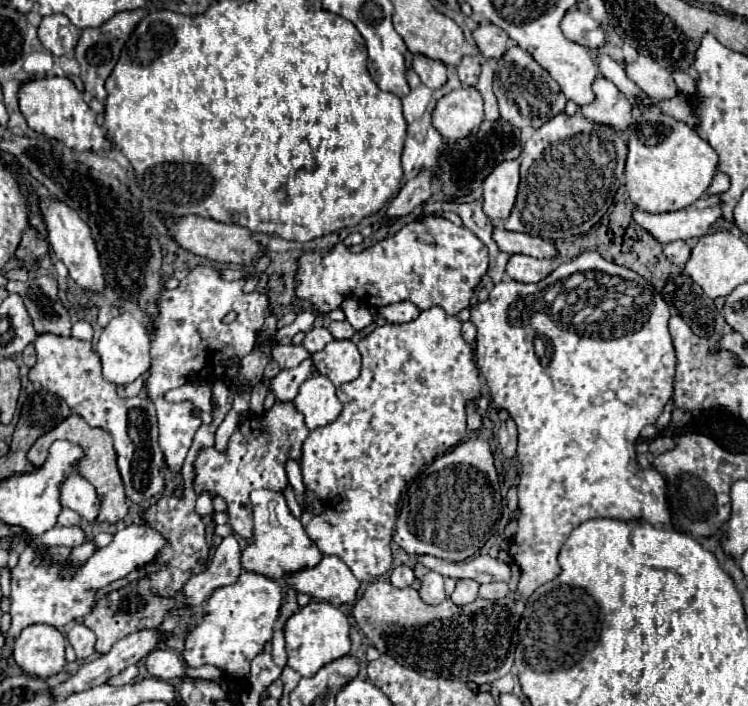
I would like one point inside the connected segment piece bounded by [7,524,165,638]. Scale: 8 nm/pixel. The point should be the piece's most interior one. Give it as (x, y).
(39, 593)

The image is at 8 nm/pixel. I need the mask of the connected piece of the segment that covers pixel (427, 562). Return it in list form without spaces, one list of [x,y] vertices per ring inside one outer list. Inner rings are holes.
[[[421,556],[419,562],[423,566],[427,566],[429,570],[439,572],[441,576],[449,576],[449,578],[471,578],[479,584],[489,584],[489,582],[509,582],[511,578],[511,570],[505,562],[499,562],[491,556],[477,556],[471,562],[445,562],[441,558],[435,556]]]

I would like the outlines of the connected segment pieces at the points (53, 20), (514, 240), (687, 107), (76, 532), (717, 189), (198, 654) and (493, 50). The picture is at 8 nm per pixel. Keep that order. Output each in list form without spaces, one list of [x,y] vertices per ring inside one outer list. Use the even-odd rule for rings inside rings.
[[[53,14],[53,16],[45,16],[39,24],[39,40],[41,44],[53,54],[53,56],[63,56],[65,50],[61,46],[61,40],[59,40],[59,28],[61,26],[67,26],[71,30],[71,34],[77,38],[79,36],[79,28],[75,28],[67,16],[63,14]]]
[[[501,226],[495,228],[495,242],[501,252],[507,254],[527,254],[533,258],[555,258],[557,250],[551,242],[545,242],[543,238],[521,234],[521,232],[509,232]]]
[[[679,96],[675,98],[669,98],[669,100],[661,100],[661,102],[653,102],[651,108],[657,108],[659,112],[667,114],[667,116],[673,116],[681,122],[687,122],[689,126],[695,126],[697,124],[697,118],[693,116],[693,108],[691,108],[691,102],[683,96],[683,100]]]
[[[53,526],[51,530],[41,534],[39,542],[45,548],[49,548],[49,546],[69,546],[69,548],[73,548],[73,546],[79,546],[79,544],[85,542],[85,534],[79,526],[69,526],[69,528]]]
[[[717,172],[713,182],[711,182],[711,186],[707,188],[707,194],[721,194],[721,192],[727,192],[727,190],[729,190],[729,178],[727,178],[727,174]]]
[[[243,570],[235,584],[217,588],[207,600],[201,622],[191,628],[185,638],[185,662],[195,668],[211,664],[223,670],[229,680],[245,682],[251,676],[251,660],[263,652],[267,642],[271,642],[281,602],[283,588],[277,580]]]
[[[479,24],[479,26],[473,30],[473,40],[475,40],[479,52],[481,52],[485,58],[497,60],[499,56],[505,54],[509,36],[507,36],[499,26]]]

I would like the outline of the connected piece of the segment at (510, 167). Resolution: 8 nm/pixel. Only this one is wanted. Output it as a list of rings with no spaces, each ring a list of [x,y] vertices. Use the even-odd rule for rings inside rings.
[[[519,160],[501,162],[483,182],[483,212],[493,222],[509,218],[519,186]]]

